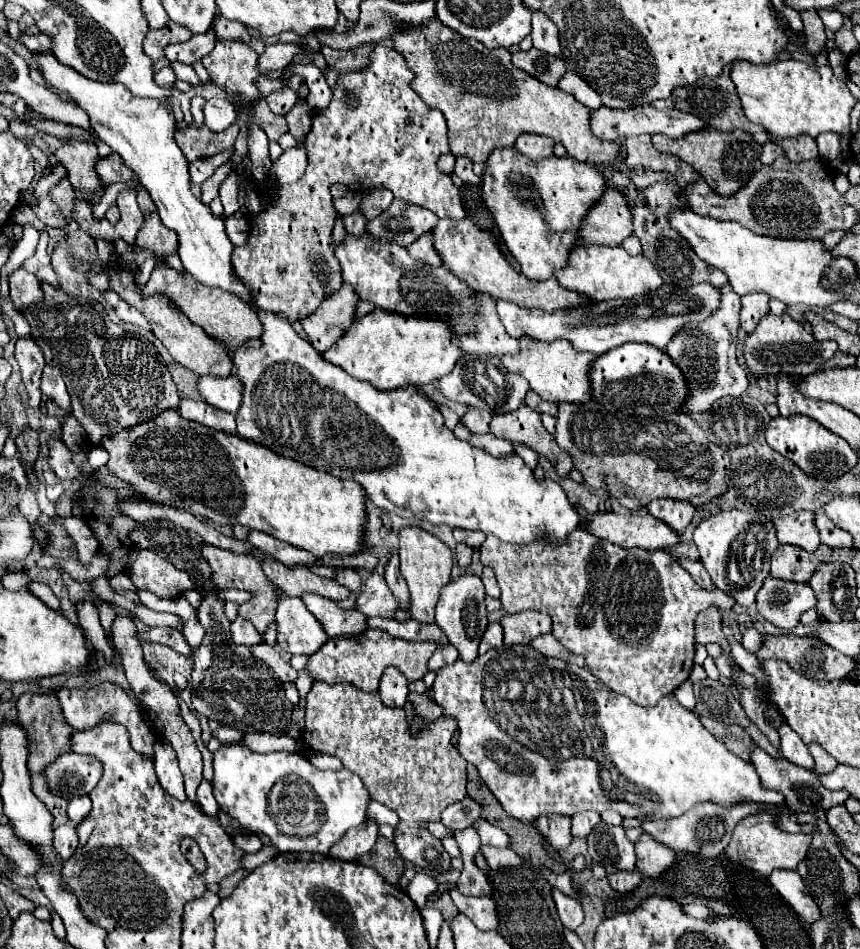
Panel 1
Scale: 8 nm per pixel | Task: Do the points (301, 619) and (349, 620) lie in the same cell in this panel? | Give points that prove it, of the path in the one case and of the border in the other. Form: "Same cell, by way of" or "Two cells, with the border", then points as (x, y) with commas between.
Two cells, with the border (300, 598), (307, 607), (307, 610), (316, 616), (316, 619), (321, 623), (329, 638)

